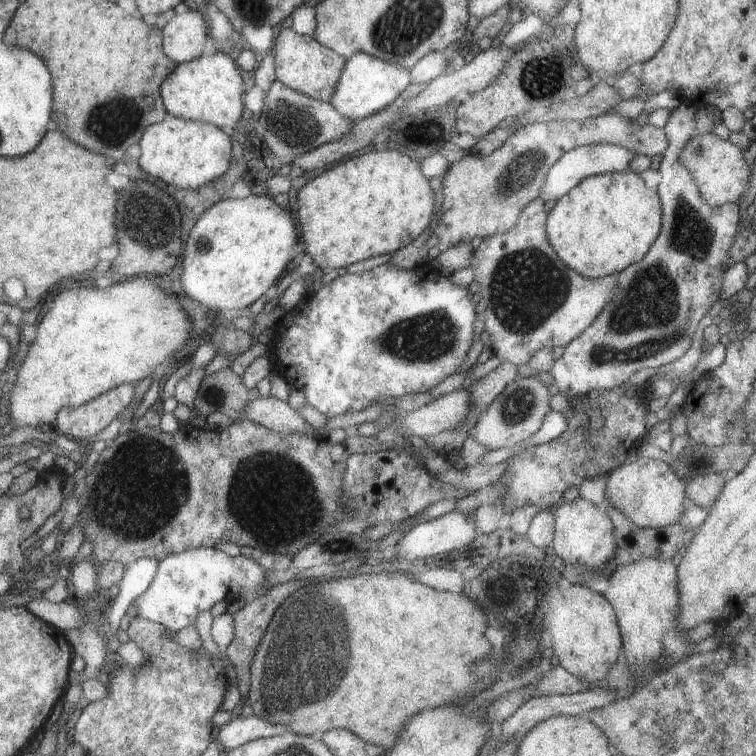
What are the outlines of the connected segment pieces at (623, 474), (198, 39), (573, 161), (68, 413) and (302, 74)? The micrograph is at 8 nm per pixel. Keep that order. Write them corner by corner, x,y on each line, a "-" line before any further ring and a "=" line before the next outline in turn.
638,457
629,460
627,463
619,465
616,469
608,472
607,482
605,482
604,498
617,508
623,516
627,516
629,522
635,526
647,528
661,528
675,524
683,512
683,503
687,499
685,496
684,482
671,470
666,461
649,457
=
191,10
174,15
163,26
162,49
177,64
195,60
212,49
203,14
=
609,143
583,145
568,150
549,168
549,172
547,172
545,180
543,180
543,186
541,186
538,196
543,202
547,202
547,200
557,200
560,196
569,192
575,184
581,182
585,177
612,172
625,172
628,170
629,161
634,155
634,152
629,152
627,148
618,147
617,145
=
133,383
120,384
77,408
60,408
53,422
55,431
79,441
95,436
132,402
134,387
=
291,28
281,29
272,43
276,80
309,98
329,102
345,66
344,58
312,36
298,35

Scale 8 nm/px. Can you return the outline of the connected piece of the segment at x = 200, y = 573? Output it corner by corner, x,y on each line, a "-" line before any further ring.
212,547
185,550
157,561
153,580
133,604
137,606
137,616
177,633
181,628
194,626
197,614
209,610
219,600
231,602
237,594
248,599
263,596
269,590
264,585
266,572
254,556
239,554
230,557

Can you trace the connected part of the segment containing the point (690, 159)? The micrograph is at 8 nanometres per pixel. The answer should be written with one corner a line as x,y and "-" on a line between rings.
713,133
695,134
681,148
679,162
685,166
691,178
695,180
699,196
709,206
718,207
729,202
738,202
746,193
750,167
743,158
743,151

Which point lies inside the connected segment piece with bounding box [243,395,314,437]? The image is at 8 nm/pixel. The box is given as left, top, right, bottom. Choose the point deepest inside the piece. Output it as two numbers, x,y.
272,413

